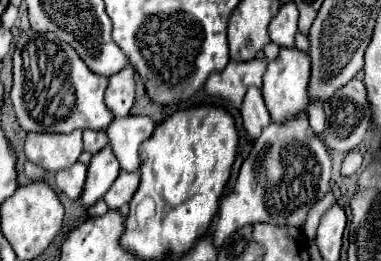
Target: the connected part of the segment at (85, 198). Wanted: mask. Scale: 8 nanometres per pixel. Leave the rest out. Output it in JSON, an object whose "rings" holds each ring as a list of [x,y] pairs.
{"rings":[[[105,148],[97,154],[93,154],[89,168],[87,168],[87,180],[85,180],[85,192],[81,194],[81,202],[85,208],[93,206],[97,200],[103,198],[107,188],[115,182],[119,176],[121,166],[117,164],[117,156],[113,152],[105,152]]]}

